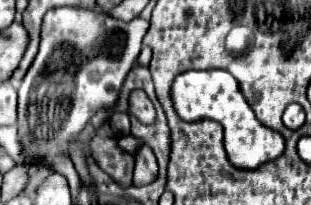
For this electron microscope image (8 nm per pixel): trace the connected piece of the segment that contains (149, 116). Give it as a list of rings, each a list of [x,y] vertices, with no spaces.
[[[133,91],[129,95],[129,113],[135,115],[145,125],[155,121],[155,107],[143,91]]]

